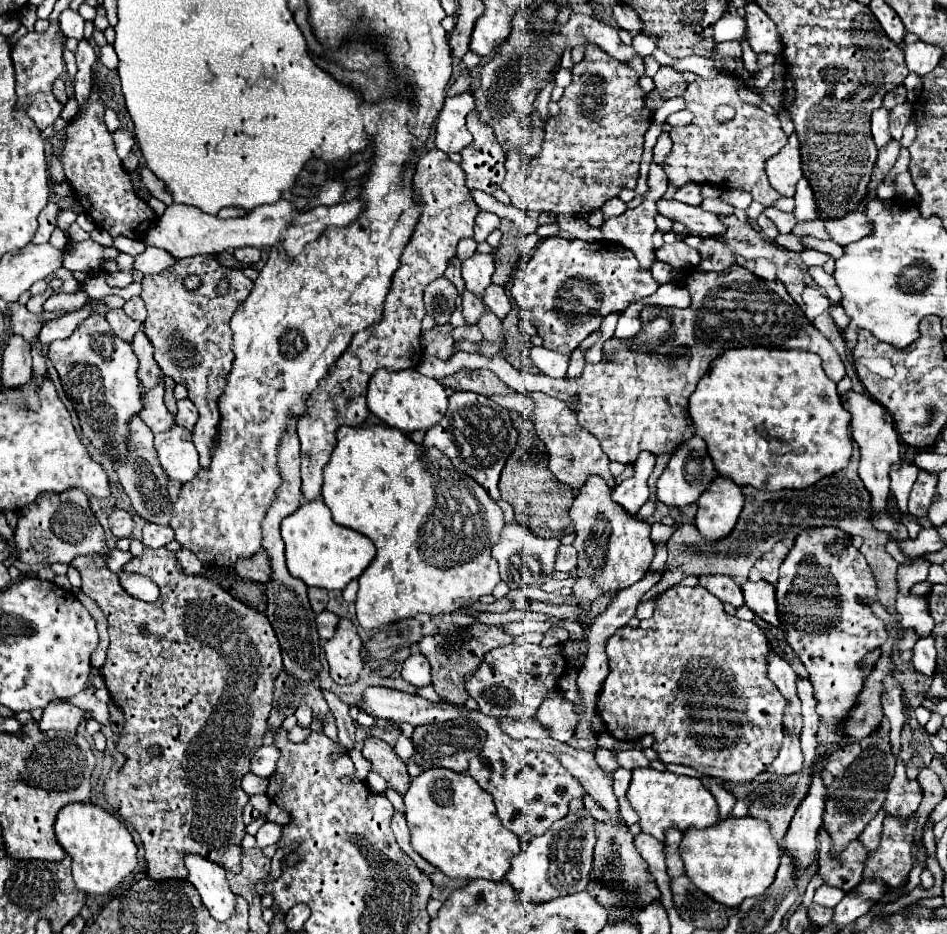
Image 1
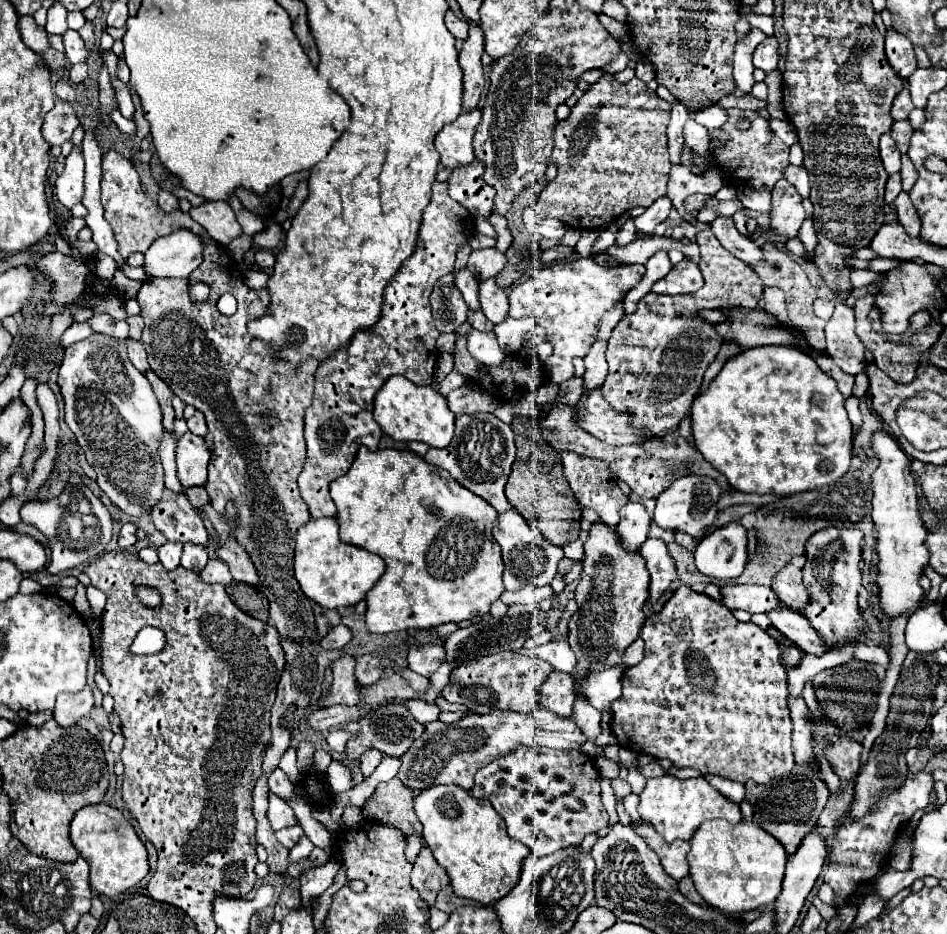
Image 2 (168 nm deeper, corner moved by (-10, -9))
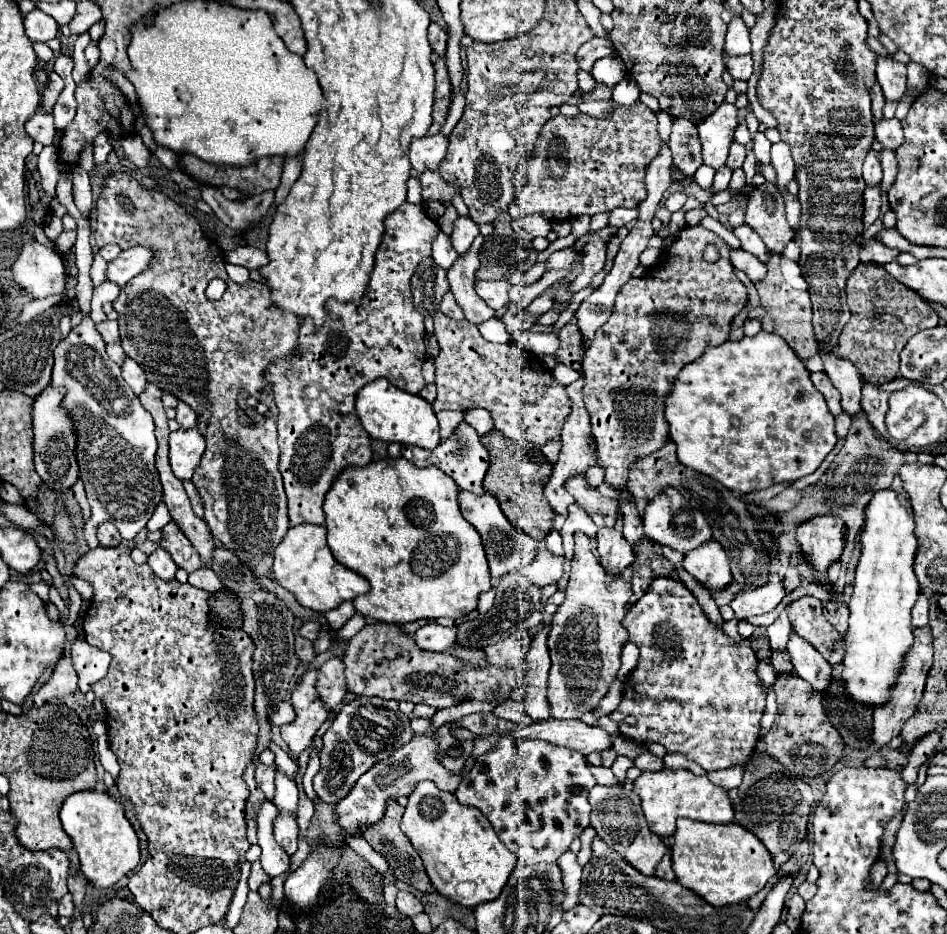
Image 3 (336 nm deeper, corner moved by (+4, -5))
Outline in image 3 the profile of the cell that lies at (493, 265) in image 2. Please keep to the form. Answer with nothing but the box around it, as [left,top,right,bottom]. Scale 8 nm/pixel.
[451,216,479,254]

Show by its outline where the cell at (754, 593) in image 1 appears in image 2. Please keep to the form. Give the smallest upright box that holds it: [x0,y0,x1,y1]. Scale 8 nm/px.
[767,606,827,656]

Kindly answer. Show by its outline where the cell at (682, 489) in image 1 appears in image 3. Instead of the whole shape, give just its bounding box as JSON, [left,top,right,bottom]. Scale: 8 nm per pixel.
[643,488,711,554]

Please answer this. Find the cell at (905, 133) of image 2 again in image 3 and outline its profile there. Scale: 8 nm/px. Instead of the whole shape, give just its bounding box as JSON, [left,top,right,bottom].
[875,118,903,150]

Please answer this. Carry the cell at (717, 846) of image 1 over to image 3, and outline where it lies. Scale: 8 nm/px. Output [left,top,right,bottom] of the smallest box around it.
[671,818,777,906]

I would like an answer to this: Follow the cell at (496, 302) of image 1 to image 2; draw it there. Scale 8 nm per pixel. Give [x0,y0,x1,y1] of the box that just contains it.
[479,278,507,324]

